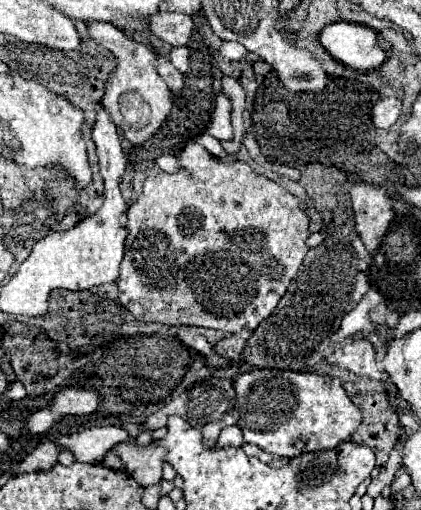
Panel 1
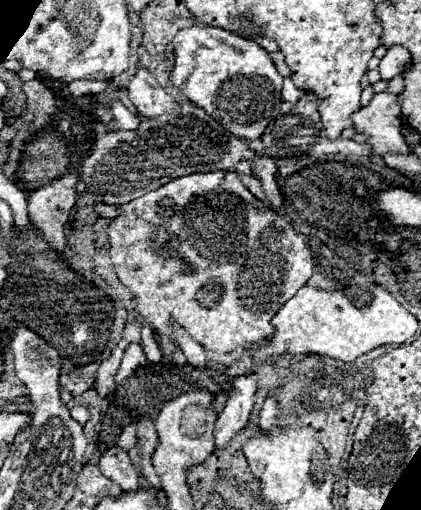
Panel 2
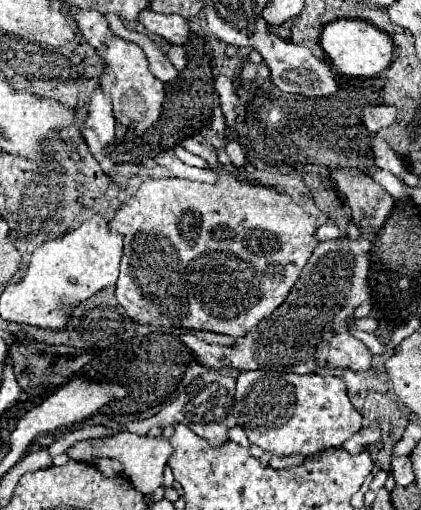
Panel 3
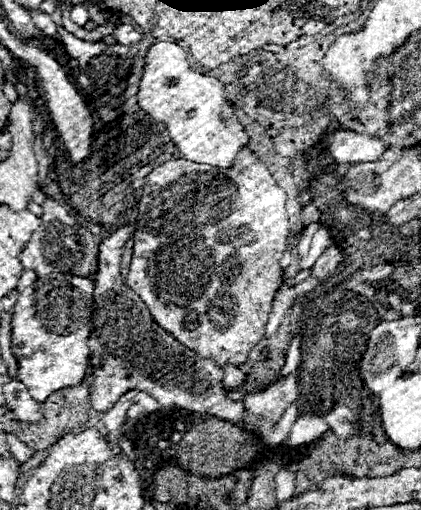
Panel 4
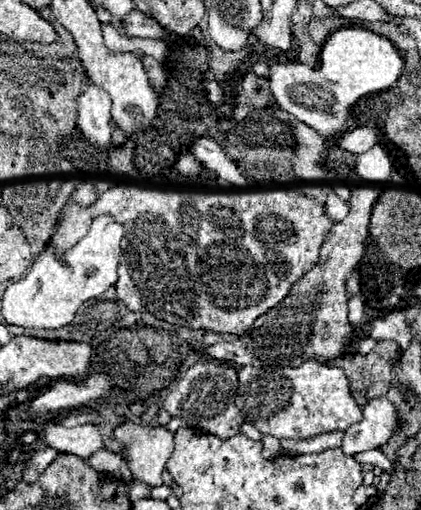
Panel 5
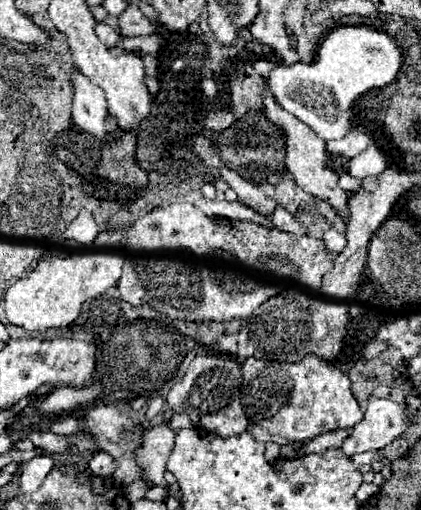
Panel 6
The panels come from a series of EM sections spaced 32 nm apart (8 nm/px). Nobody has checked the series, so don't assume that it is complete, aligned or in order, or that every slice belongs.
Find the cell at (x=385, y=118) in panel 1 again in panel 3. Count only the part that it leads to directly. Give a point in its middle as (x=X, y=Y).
(x=376, y=118)

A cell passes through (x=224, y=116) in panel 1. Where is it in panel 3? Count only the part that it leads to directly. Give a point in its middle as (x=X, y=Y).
(x=219, y=125)

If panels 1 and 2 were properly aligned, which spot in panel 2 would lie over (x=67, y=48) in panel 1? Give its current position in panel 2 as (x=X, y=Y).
(x=216, y=507)

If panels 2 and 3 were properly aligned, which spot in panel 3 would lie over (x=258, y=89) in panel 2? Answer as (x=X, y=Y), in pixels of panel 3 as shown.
(x=262, y=420)

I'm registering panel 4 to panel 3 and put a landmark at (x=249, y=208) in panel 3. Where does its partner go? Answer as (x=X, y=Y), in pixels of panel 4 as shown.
(x=256, y=295)

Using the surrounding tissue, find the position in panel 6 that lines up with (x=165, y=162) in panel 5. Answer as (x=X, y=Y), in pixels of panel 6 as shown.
(x=161, y=159)

